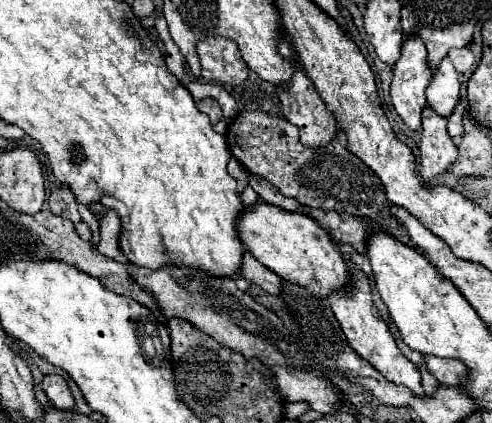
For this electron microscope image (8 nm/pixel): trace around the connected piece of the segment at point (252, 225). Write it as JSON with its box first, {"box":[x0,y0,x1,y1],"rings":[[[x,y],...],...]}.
{"box":[237,202,345,296],"rings":[[[269,202],[245,206],[237,218],[237,234],[241,244],[277,276],[309,288],[315,296],[327,296],[333,288],[345,284],[345,258],[331,240],[309,216],[275,208]]]}

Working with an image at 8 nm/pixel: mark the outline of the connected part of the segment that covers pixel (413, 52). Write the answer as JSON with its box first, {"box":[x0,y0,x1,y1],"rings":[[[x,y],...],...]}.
{"box":[391,36,433,130],"rings":[[[411,36],[403,42],[401,48],[401,58],[397,60],[397,64],[393,66],[393,82],[391,82],[391,100],[395,106],[395,112],[401,116],[401,120],[411,128],[411,130],[419,130],[421,126],[421,112],[427,106],[427,98],[425,98],[425,90],[429,86],[433,78],[431,68],[427,66],[427,52],[425,52],[425,44],[421,40],[417,40],[417,36]]]}

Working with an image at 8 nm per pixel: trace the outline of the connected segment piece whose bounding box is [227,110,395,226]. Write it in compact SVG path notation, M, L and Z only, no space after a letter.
M243 110L227 128L227 144L243 168L267 178L283 196L295 198L311 208L371 218L381 226L395 224L379 176L347 150L347 136L343 130L337 130L327 146L309 148L301 144L299 128L287 120L261 110Z

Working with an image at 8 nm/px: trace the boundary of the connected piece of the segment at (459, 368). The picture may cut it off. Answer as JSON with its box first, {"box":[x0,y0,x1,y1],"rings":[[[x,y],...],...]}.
{"box":[425,356,469,386],"rings":[[[425,356],[425,366],[445,386],[459,386],[463,378],[469,378],[469,368],[453,358]]]}

